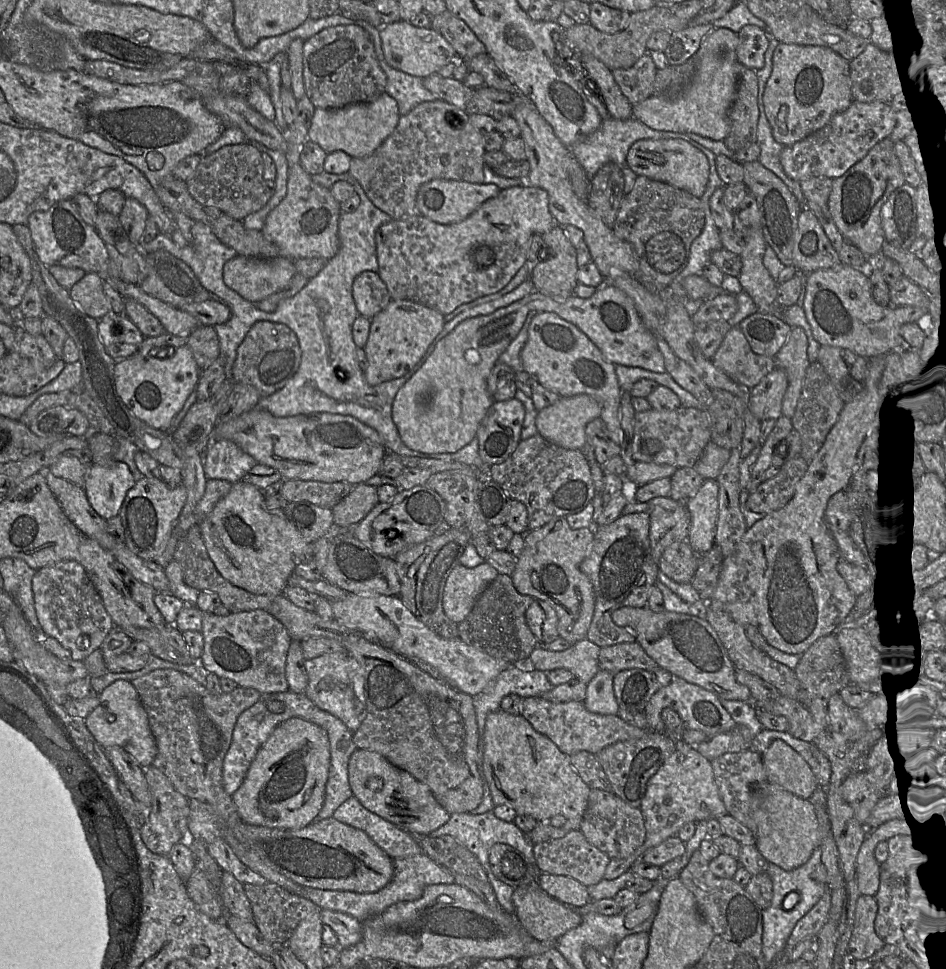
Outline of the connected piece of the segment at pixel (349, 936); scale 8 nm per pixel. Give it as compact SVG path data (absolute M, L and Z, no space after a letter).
M320 909L323 924L328 925L336 933L338 946L348 948L358 943L362 938L362 922L349 914L328 909Z

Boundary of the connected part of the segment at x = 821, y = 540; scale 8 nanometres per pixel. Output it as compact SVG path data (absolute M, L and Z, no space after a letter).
M878 355L869 359L864 388L844 405L822 447L811 459L805 475L797 483L789 502L747 528L735 551L723 560L711 599L719 602L738 624L755 626L770 646L782 652L801 655L820 637L836 633L857 601L837 570L840 551L826 526L824 515L830 497L849 487L861 447L888 402L885 358L886 355Z

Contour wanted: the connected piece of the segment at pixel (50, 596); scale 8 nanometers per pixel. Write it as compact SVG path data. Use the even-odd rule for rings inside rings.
M60 561L38 571L32 579L34 606L42 631L71 652L71 659L83 661L116 627L85 568L77 561Z

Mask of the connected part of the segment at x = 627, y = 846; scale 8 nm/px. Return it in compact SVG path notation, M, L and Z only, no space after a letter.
M590 789L588 804L579 830L589 843L610 859L626 859L633 855L646 839L644 817L639 808L632 807L612 791Z

